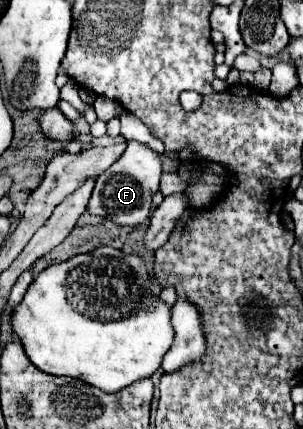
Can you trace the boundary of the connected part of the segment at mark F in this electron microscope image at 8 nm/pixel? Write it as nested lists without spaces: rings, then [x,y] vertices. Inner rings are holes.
[[[128,141],[124,155],[96,179],[96,185],[88,203],[90,213],[112,219],[118,225],[136,227],[140,223],[146,223],[148,217],[152,215],[152,195],[158,191],[158,181],[162,173],[164,173],[164,167],[162,167],[160,153],[156,153],[144,143]]]

